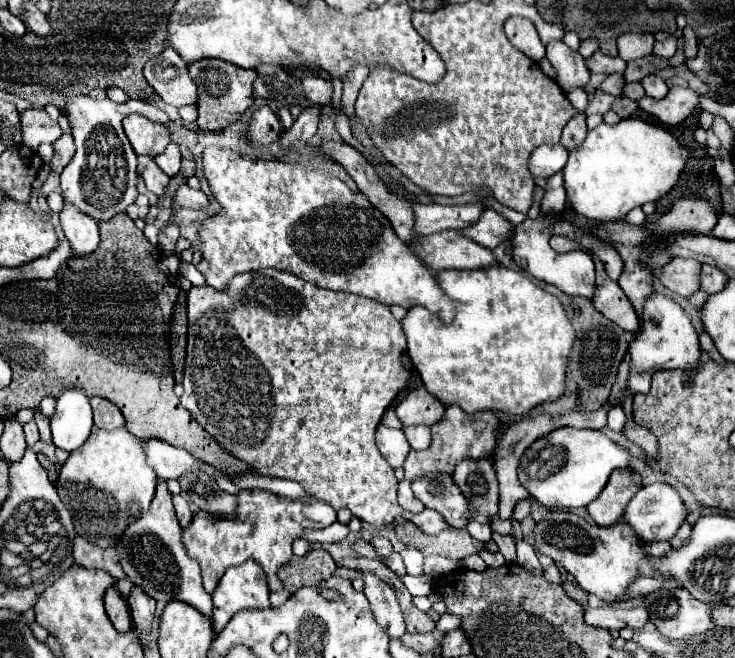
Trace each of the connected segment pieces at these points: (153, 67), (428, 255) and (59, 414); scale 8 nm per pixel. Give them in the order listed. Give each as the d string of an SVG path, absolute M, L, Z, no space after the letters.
M167 47L161 55L151 57L143 69L145 79L157 91L157 95L175 107L197 103L197 87L189 75L187 63L179 59L179 53Z
M441 231L439 235L421 237L415 243L419 259L427 261L433 271L443 269L481 269L497 263L487 247L463 237L459 231Z
M67 389L57 399L57 409L51 415L51 433L55 447L71 453L79 449L93 427L89 397L79 389Z

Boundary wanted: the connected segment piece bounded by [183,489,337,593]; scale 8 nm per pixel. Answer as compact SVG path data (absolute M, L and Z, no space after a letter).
M245 489L237 495L239 515L231 519L215 519L207 511L193 515L193 521L183 529L183 545L187 555L195 559L201 567L203 589L213 593L217 581L223 577L225 569L231 565L241 565L247 559L253 559L261 565L267 577L277 577L277 569L291 559L291 545L301 537L305 529L325 529L337 521L337 513L331 505L317 501L309 495L309 501L279 497L263 489Z

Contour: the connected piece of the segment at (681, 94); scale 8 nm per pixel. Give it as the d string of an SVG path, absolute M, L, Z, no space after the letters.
M671 87L669 93L659 101L643 97L639 101L639 107L655 115L665 125L677 125L699 107L699 99L697 93L689 87Z

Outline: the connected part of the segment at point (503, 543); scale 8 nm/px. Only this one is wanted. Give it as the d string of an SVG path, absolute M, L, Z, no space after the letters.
M493 533L493 541L499 545L499 551L501 551L501 555L505 557L507 563L515 563L517 561L517 557L515 557L515 541L513 541L511 535L507 537L507 535Z

